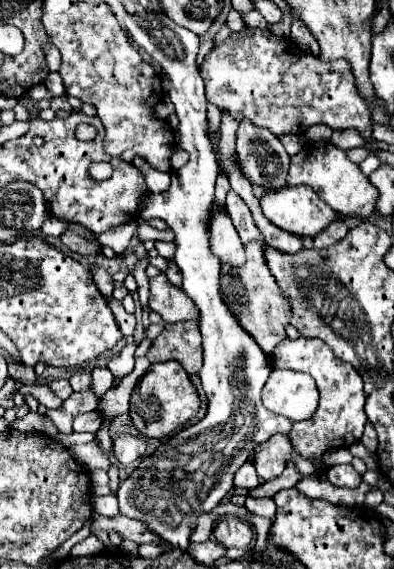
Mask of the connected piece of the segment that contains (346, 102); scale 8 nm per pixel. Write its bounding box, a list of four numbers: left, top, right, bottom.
[201,26,371,139]

